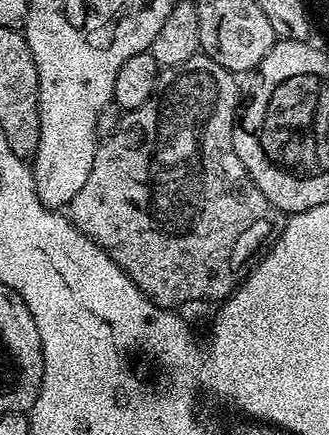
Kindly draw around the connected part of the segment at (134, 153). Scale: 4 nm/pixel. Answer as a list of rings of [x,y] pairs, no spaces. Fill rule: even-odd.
[[[198,52],[190,60],[177,66],[163,67],[150,100],[146,100],[146,104],[138,108],[127,111],[121,117],[114,133],[97,145],[90,176],[86,176],[86,184],[82,184],[82,188],[70,204],[70,217],[75,226],[101,246],[128,273],[130,280],[134,280],[136,287],[151,302],[165,308],[181,308],[180,306],[186,305],[187,302],[219,303],[227,298],[247,278],[248,271],[252,269],[257,259],[284,231],[285,215],[281,214],[278,208],[274,208],[274,204],[270,204],[266,196],[262,196],[262,192],[246,172],[242,160],[238,160],[234,152],[232,125],[236,123],[238,113],[238,90],[236,94],[235,81],[237,82],[237,79],[232,71],[222,68],[222,64],[218,64],[203,52]]]

